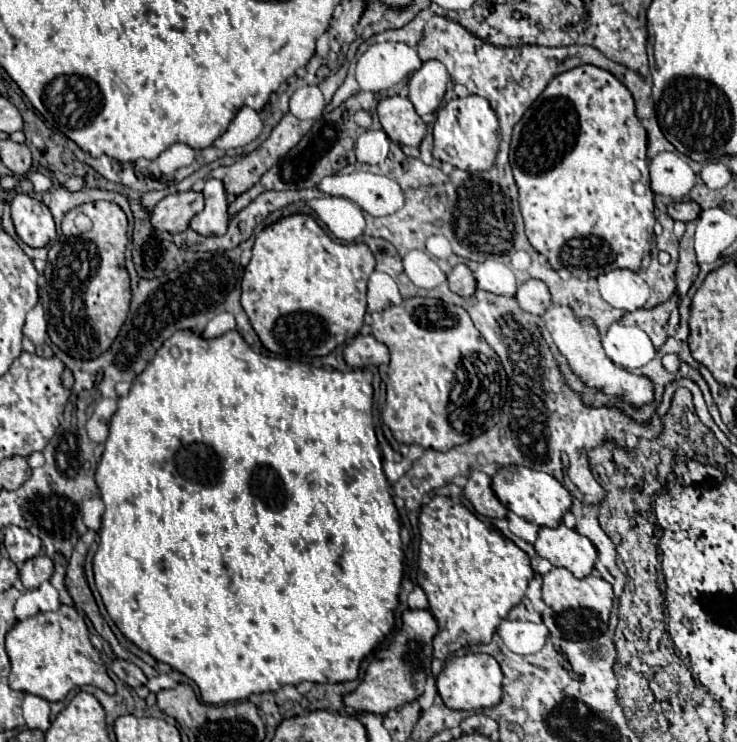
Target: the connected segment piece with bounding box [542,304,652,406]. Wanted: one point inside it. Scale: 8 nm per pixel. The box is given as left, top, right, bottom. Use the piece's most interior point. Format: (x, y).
(578, 340)

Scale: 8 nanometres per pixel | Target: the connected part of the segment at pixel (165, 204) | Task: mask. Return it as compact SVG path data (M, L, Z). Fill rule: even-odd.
M186 190L186 192L176 192L168 194L162 198L152 212L152 226L156 230L164 230L170 234L184 232L188 228L188 222L204 208L204 194Z

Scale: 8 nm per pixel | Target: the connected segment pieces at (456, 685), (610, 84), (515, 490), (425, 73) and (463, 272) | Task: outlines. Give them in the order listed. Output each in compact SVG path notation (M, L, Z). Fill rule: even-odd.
M460 654L452 658L436 678L442 702L452 710L482 710L492 708L502 698L502 670L488 654Z
M592 64L576 66L572 70L566 70L564 74L558 74L546 90L540 94L540 98L526 110L526 114L520 118L520 122L514 126L512 134L512 146L510 146L510 166L514 170L514 180L520 192L520 212L526 226L526 236L530 244L546 256L550 266L554 270L568 270L572 276L582 278L584 274L590 278L596 278L608 270L616 268L628 268L628 270L640 270L642 258L650 252L650 244L654 238L654 192L650 190L650 176L648 176L648 158L646 158L646 130L640 124L640 120L634 114L634 98L628 92L628 88L608 70L602 70Z
M502 466L492 476L492 490L508 510L512 510L520 518L524 518L536 526L556 528L562 520L562 514L566 510L570 510L570 504L572 504L568 490L554 476L550 476L546 472L530 470L526 466Z
M428 60L418 72L414 72L408 82L408 98L420 116L436 112L449 82L450 76L444 64L438 60Z
M458 264L450 274L448 274L448 284L450 290L460 294L462 298L468 298L476 292L476 278L474 272L466 264Z

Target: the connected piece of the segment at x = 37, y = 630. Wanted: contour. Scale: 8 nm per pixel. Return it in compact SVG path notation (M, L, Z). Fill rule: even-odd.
M74 610L40 612L32 618L16 622L6 634L6 652L12 664L10 688L36 694L48 702L64 700L66 694L76 686L94 684L106 694L114 694L114 682L100 660L98 650L90 642L88 626L84 618Z

